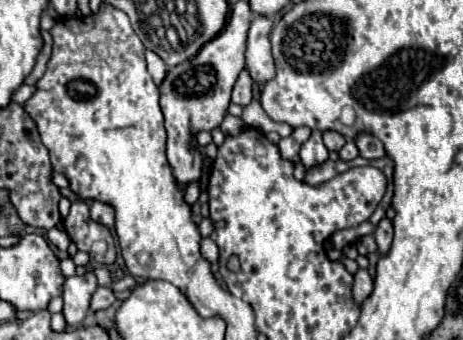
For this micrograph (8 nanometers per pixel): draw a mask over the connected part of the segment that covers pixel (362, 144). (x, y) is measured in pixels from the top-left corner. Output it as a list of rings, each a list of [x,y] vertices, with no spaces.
[[[359,133],[355,137],[355,145],[359,149],[359,155],[365,157],[365,159],[379,159],[379,157],[385,155],[383,143],[371,133]]]

